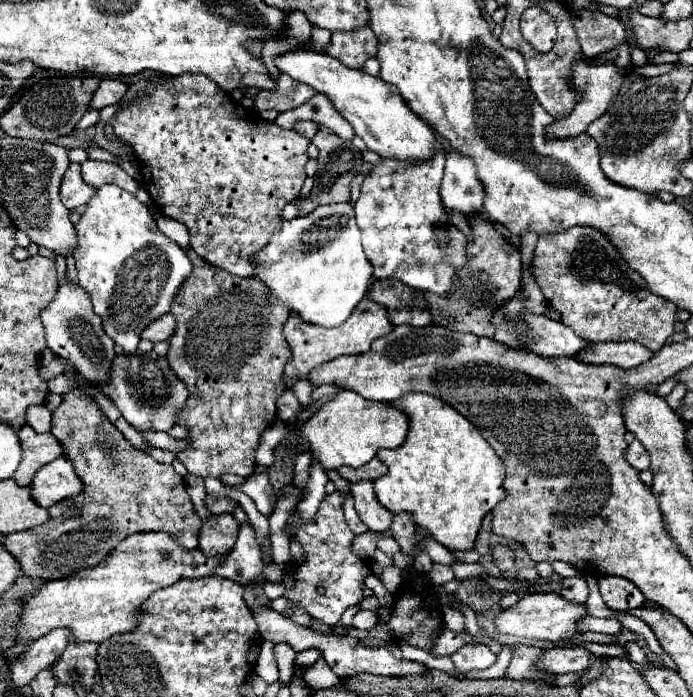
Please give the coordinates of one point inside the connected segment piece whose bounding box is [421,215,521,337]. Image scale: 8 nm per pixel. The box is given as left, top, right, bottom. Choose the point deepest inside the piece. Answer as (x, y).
(492, 276)

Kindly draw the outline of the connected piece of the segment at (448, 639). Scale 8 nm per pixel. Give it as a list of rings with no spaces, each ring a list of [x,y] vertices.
[[[445,629],[441,633],[441,637],[437,639],[437,645],[433,645],[433,657],[445,657],[445,655],[451,655],[455,653],[457,649],[461,649],[465,643],[461,641],[461,637],[449,629]]]

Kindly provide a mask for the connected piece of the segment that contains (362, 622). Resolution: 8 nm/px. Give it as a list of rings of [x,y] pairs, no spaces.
[[[359,611],[353,617],[353,627],[355,629],[371,629],[377,625],[377,613],[375,611]]]

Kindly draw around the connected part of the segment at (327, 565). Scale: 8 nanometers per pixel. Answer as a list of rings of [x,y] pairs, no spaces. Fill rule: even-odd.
[[[335,491],[327,495],[311,521],[301,521],[293,511],[287,519],[287,525],[291,525],[293,539],[303,547],[303,559],[291,571],[293,587],[285,593],[285,597],[307,609],[313,619],[319,619],[327,625],[339,623],[343,611],[351,605],[357,605],[365,597],[365,577],[371,573],[369,561],[363,561],[351,551],[355,535],[343,517],[343,493]],[[319,587],[325,589],[323,595],[317,593]]]

